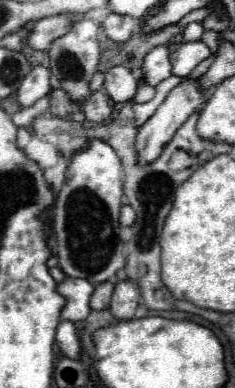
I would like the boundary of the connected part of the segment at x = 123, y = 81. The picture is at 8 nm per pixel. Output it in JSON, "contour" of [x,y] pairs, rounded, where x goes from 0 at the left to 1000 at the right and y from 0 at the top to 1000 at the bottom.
{"contour":[[[485,170],[451,186],[443,227],[485,263],[545,263],[570,253],[587,227],[587,201],[528,170]]]}

